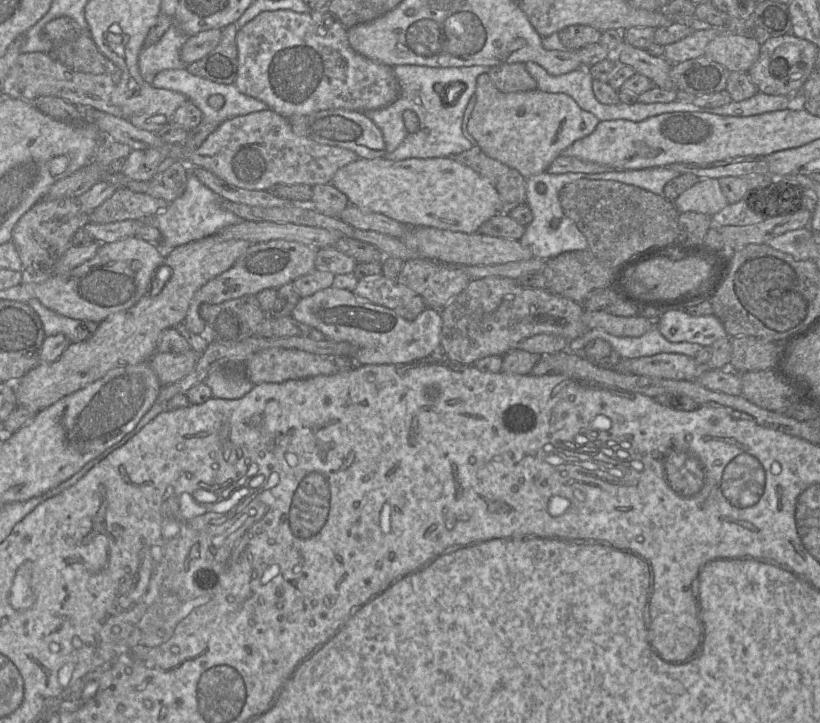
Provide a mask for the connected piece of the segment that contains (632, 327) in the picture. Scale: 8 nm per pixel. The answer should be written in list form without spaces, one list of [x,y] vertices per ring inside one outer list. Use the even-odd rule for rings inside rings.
[[[584,310],[583,323],[588,329],[603,329],[619,337],[639,337],[653,326],[653,321],[648,318],[615,316],[605,310]]]

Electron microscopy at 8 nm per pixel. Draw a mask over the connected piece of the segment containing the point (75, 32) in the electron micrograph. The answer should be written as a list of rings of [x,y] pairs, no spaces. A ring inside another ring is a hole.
[[[60,16],[49,21],[45,34],[52,43],[49,54],[74,71],[109,75],[118,69],[99,51],[89,29],[82,29],[69,17]]]

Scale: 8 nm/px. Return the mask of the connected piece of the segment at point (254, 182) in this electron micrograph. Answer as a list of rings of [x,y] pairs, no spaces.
[[[271,109],[230,118],[221,123],[184,162],[203,167],[232,185],[248,190],[269,190],[276,184],[307,184],[311,187],[330,183],[335,173],[345,165],[360,159],[352,150],[319,144],[297,135],[288,119]]]

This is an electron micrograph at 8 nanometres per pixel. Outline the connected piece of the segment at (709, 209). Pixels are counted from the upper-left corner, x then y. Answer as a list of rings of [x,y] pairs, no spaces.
[[[700,178],[700,181],[685,190],[674,201],[679,213],[698,212],[713,216],[727,206],[718,179]]]

